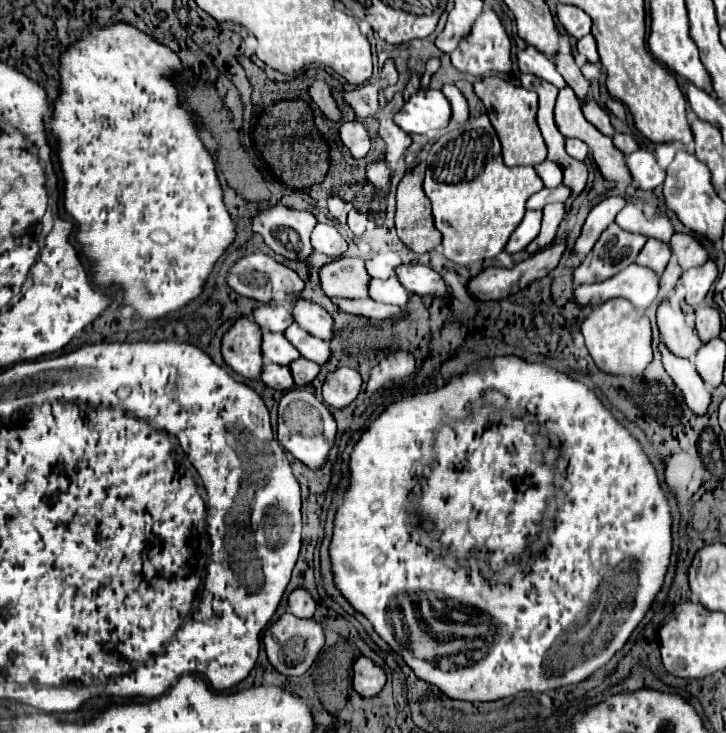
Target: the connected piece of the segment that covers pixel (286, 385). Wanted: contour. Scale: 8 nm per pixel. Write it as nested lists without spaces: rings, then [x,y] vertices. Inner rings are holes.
[[[266,363],[260,379],[268,387],[274,387],[274,389],[280,389],[280,391],[288,391],[294,385],[290,369],[286,365],[276,365],[276,363]]]

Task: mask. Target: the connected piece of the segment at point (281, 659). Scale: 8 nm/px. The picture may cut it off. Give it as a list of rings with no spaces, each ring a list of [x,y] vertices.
[[[286,611],[264,633],[264,645],[266,645],[268,661],[278,673],[288,675],[288,677],[300,677],[312,667],[318,653],[322,651],[322,647],[324,647],[324,631],[316,621],[300,621],[298,617],[292,617],[292,613]]]

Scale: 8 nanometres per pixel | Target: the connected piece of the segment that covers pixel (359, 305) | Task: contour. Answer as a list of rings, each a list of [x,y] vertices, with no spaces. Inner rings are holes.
[[[332,297],[332,303],[336,303],[346,313],[364,315],[370,319],[386,319],[386,317],[394,317],[394,315],[404,315],[404,311],[400,307],[376,303],[372,299],[338,299],[338,297]]]

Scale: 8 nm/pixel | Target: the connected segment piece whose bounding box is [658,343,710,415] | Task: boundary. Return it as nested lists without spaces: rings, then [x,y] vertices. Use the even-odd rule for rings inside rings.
[[[658,343],[658,349],[662,353],[664,369],[674,379],[676,387],[680,389],[686,401],[686,407],[690,407],[696,415],[704,415],[710,405],[710,389],[698,375],[692,361],[676,357],[674,353],[670,353],[670,349],[664,343]]]

